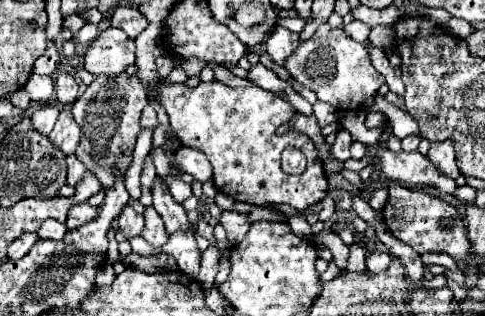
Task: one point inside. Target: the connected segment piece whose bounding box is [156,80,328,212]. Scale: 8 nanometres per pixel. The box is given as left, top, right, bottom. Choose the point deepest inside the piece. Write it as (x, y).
(243, 131)

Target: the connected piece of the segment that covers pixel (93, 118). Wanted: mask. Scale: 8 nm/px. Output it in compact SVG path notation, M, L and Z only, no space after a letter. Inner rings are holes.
M126 72L114 76L108 82L106 94L108 94L106 114L112 120L102 120L102 82L92 82L84 90L84 94L72 106L72 116L82 130L80 146L76 150L78 160L90 172L94 172L94 176L100 180L102 188L112 188L116 182L116 178L114 178L116 172L122 172L122 176L124 176L126 170L132 166L134 144L142 130L140 114L142 114L142 108L148 104L148 96L146 96L146 88L138 80L138 76L128 76Z

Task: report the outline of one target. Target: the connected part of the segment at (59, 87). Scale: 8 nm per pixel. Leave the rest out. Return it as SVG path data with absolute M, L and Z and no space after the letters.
M62 72L56 78L56 98L62 104L72 104L78 98L78 84L76 84L74 76Z

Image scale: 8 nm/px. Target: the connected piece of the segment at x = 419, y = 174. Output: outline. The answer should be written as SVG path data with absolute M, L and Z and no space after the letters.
M378 148L378 164L382 172L392 182L412 184L418 188L434 186L444 194L452 194L456 184L452 178L444 176L426 156L420 152L392 152L388 148Z

